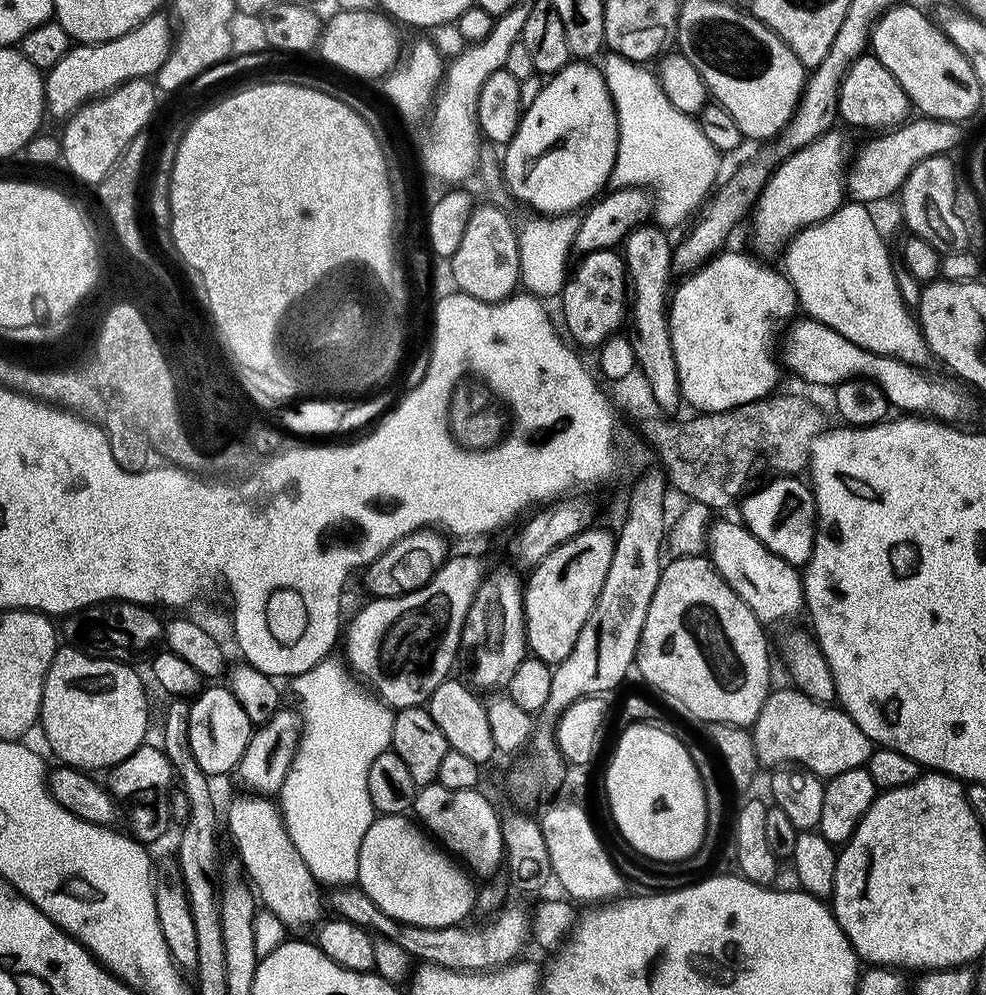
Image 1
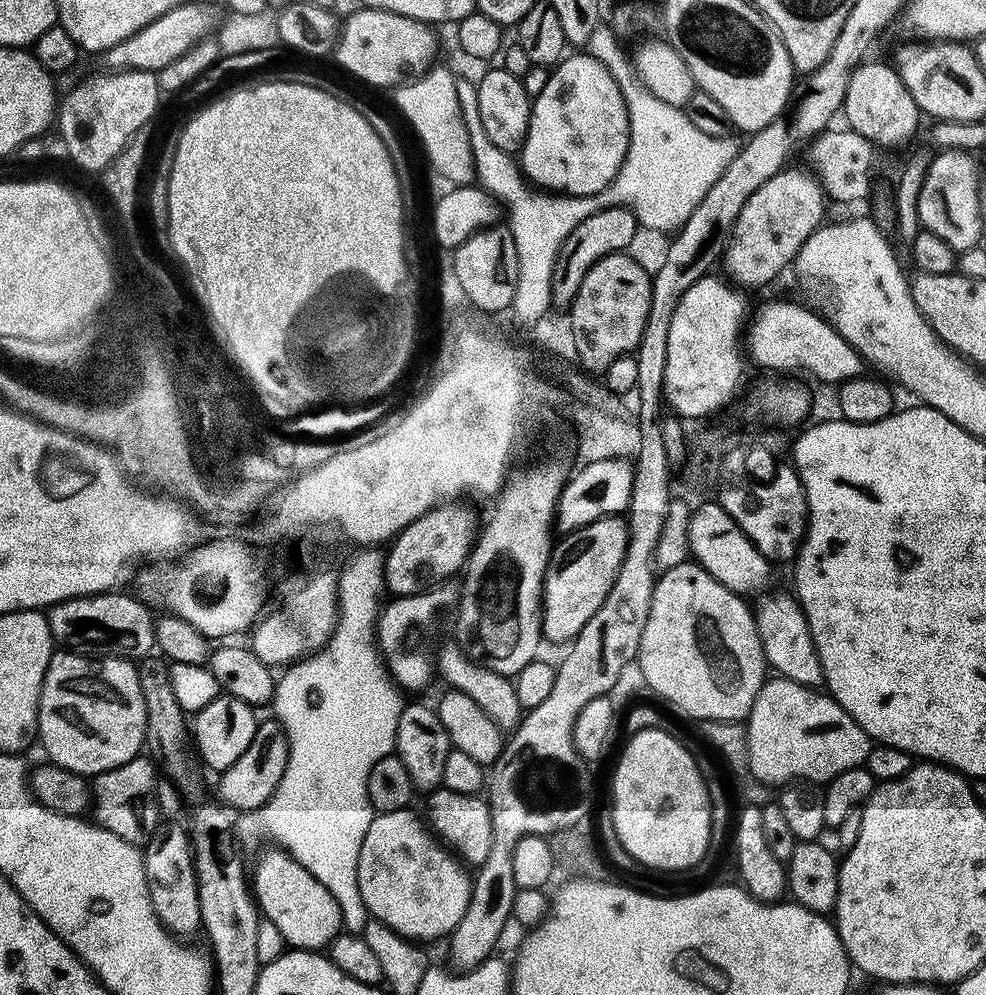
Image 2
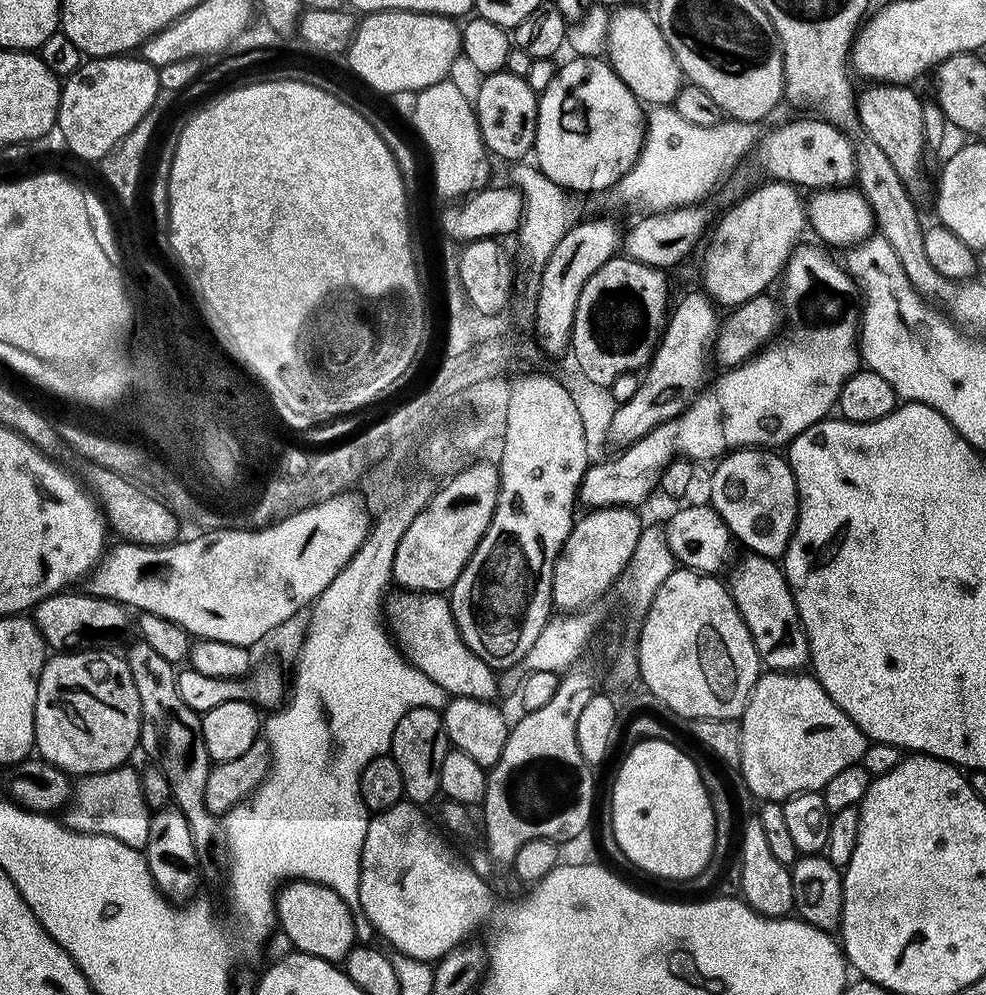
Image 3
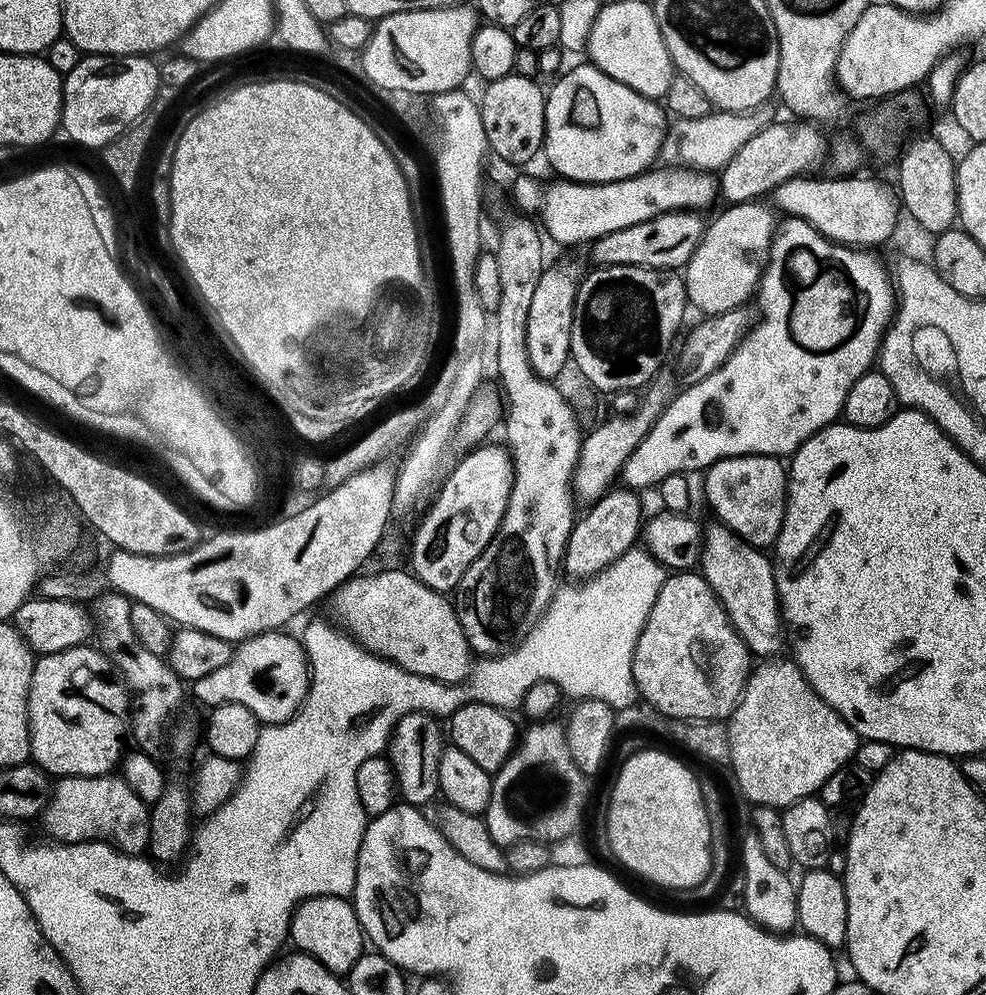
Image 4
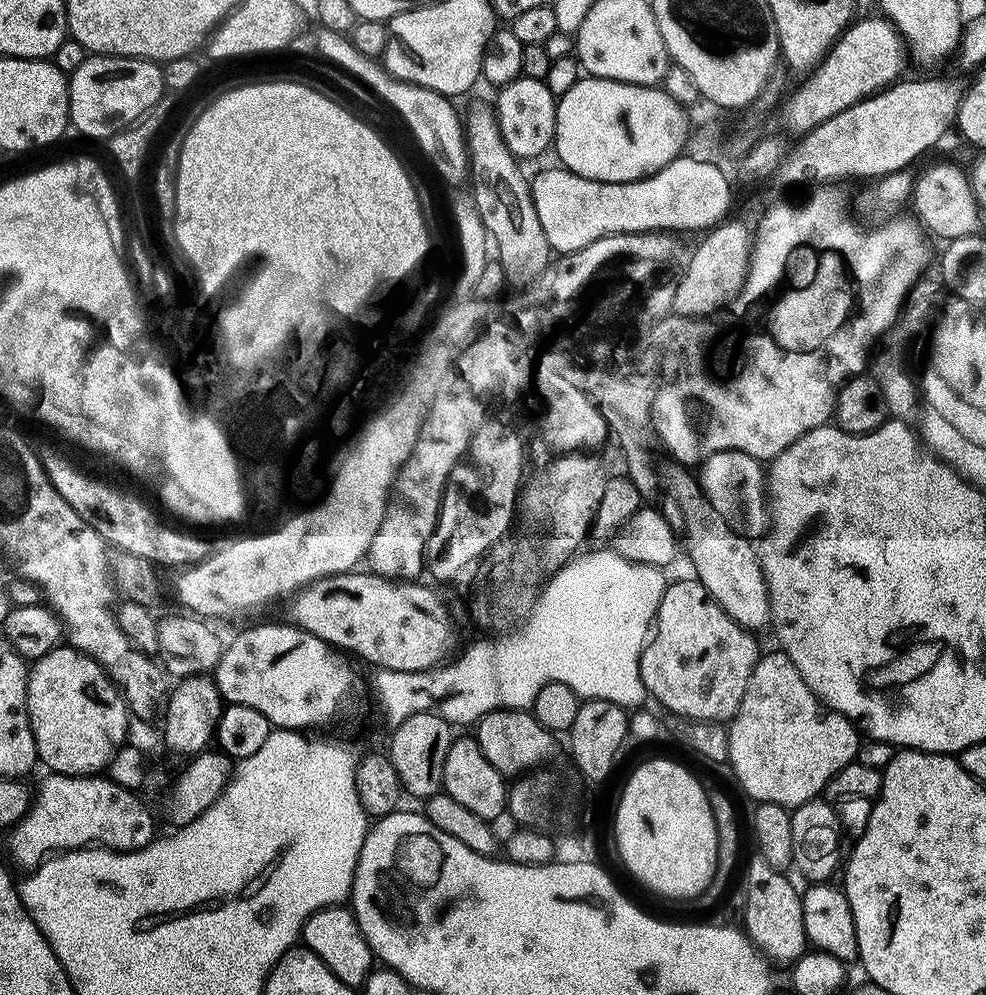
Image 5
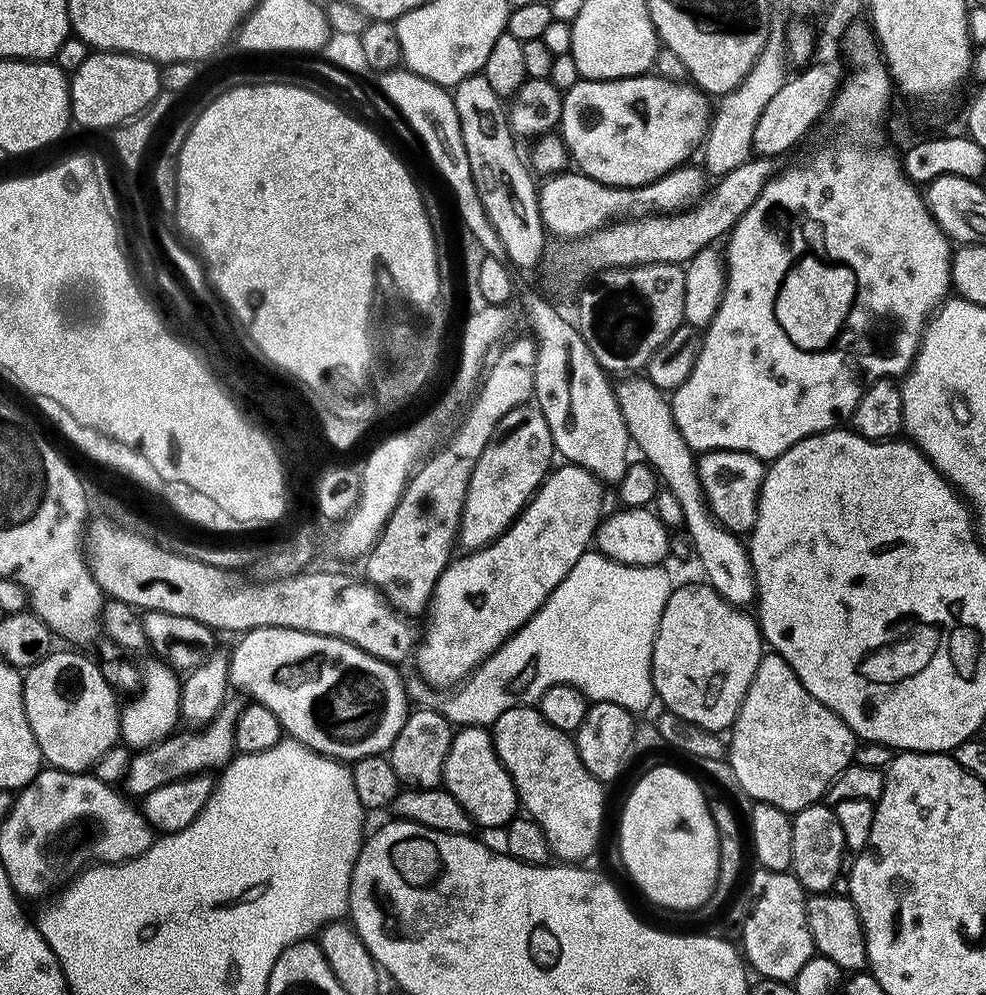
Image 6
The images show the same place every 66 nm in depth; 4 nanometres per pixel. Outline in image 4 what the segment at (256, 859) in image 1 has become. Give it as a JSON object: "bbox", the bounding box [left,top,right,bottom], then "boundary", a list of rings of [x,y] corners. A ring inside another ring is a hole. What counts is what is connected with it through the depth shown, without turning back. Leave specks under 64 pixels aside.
{"bbox":[288,896,366,978],"boundary":[[[310,896],[300,901],[296,909],[292,911],[292,922],[288,926],[288,935],[291,943],[296,943],[301,953],[313,956],[326,970],[330,970],[335,976],[344,978],[358,962],[358,958],[366,950],[366,937],[362,926],[358,922],[356,907],[352,905],[351,899],[342,896]]]}

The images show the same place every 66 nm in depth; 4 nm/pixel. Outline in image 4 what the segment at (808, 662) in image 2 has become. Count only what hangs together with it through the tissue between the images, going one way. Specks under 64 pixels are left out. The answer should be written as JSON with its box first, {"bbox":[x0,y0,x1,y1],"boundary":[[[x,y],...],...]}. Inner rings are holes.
{"bbox":[699,522,786,658],"boundary":[[[712,522],[702,532],[702,551],[699,571],[705,582],[714,590],[726,610],[734,630],[744,639],[744,644],[753,657],[772,658],[786,648],[786,625],[780,612],[778,586],[772,569],[773,561],[768,560],[761,549],[747,544],[741,536],[734,534],[726,525]]]}

